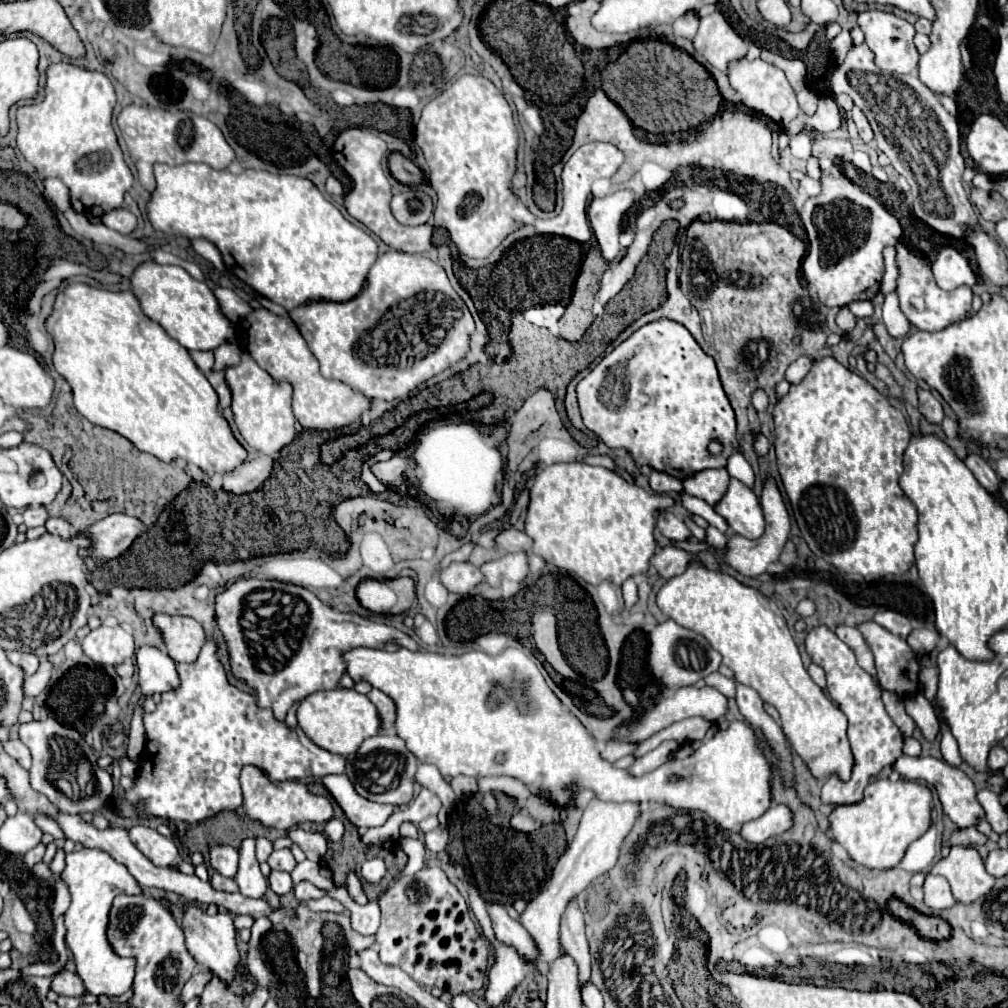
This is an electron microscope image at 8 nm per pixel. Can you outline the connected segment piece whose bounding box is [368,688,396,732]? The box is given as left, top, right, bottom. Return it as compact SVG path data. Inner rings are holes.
M372 688L368 692L368 698L378 708L378 716L380 716L380 722L382 722L382 730L384 732L390 730L394 726L394 718L396 718L396 706L394 706L394 702L384 692L380 692L376 688Z

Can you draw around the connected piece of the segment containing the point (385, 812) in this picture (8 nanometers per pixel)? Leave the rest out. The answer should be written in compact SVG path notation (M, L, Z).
M330 774L322 778L324 788L330 792L330 796L338 802L338 806L344 810L346 818L354 826L382 826L388 816L392 814L390 804L378 804L362 798L346 774Z

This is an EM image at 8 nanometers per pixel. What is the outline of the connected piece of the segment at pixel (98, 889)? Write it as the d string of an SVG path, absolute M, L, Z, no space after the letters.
M80 848L66 854L66 868L62 872L62 880L66 882L72 894L72 904L64 914L66 946L74 954L76 970L86 990L94 996L118 996L128 992L134 980L134 958L120 958L114 954L106 940L106 924L114 896L140 894L142 888L126 870L126 866L114 862L110 854L98 848Z

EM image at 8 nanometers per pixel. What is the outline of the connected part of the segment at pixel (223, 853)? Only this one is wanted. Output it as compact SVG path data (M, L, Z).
M220 844L220 846L210 846L208 852L210 852L210 866L228 878L234 878L238 870L238 850L228 844L226 846Z

